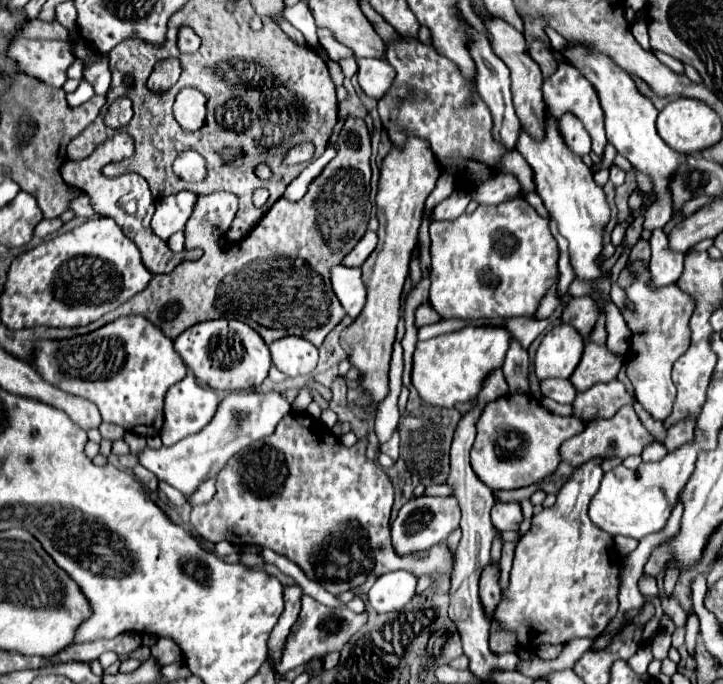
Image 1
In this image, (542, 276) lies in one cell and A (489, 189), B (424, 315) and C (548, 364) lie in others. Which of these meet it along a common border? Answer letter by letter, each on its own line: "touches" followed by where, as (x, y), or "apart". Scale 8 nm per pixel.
A: touches (502, 202)
B: touches (436, 310)
C: apart

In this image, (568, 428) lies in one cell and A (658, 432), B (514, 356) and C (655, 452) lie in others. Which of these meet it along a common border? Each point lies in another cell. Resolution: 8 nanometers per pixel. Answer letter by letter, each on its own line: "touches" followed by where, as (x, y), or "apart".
A: apart
B: touches (518, 393)
C: apart

